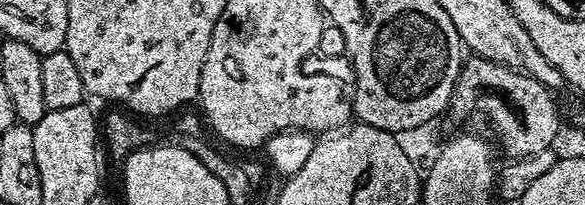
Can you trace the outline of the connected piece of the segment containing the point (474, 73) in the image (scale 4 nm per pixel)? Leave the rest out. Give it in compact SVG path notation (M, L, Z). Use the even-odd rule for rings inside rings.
M472 57L469 60L458 71L460 80L456 83L457 105L468 111L474 110L476 103L480 107L488 106L488 119L509 160L525 159L549 150L553 146L551 143L560 135L560 115L548 88L534 81L534 77L489 59ZM487 91L496 91L496 95L484 96Z

